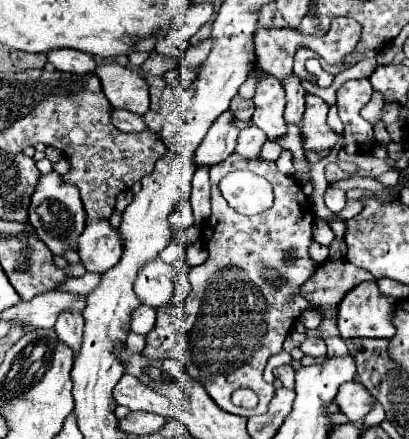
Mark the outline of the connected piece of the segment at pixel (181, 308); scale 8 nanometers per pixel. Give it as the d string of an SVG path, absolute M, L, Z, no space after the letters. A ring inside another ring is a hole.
M230 154L224 162L210 168L210 186L212 216L206 228L210 258L190 270L190 296L176 306L158 310L156 326L146 336L144 354L150 360L178 360L186 368L186 374L198 380L224 412L250 418L266 412L274 396L274 386L262 378L268 358L282 350L282 342L294 322L308 310L306 300L300 296L300 286L318 266L308 256L314 224L312 202L294 177L280 174L274 162L262 158L242 160L238 154ZM234 170L256 172L274 186L274 206L264 216L242 216L222 198L218 182ZM286 254L294 258L284 260ZM262 268L280 270L288 282L274 290L260 278ZM240 386L258 394L260 402L256 408L246 410L230 402L232 392Z

